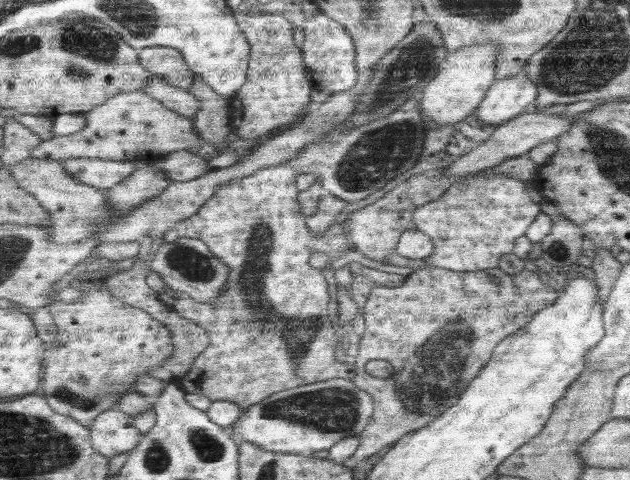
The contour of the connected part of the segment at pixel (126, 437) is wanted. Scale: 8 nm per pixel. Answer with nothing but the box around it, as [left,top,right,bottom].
[89,408,142,458]

